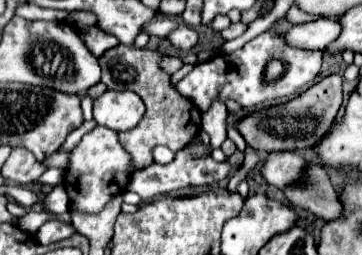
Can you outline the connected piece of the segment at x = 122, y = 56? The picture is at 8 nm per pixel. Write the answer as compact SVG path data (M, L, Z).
M116 45L102 53L98 61L102 67L102 83L106 83L108 89L132 89L146 103L146 113L140 123L130 131L118 133L120 145L132 157L132 171L140 171L152 163L152 147L166 145L168 149L178 151L186 147L196 137L196 133L200 133L200 111L194 107L192 101L170 87L170 75L166 75L158 67L160 57L154 51Z

